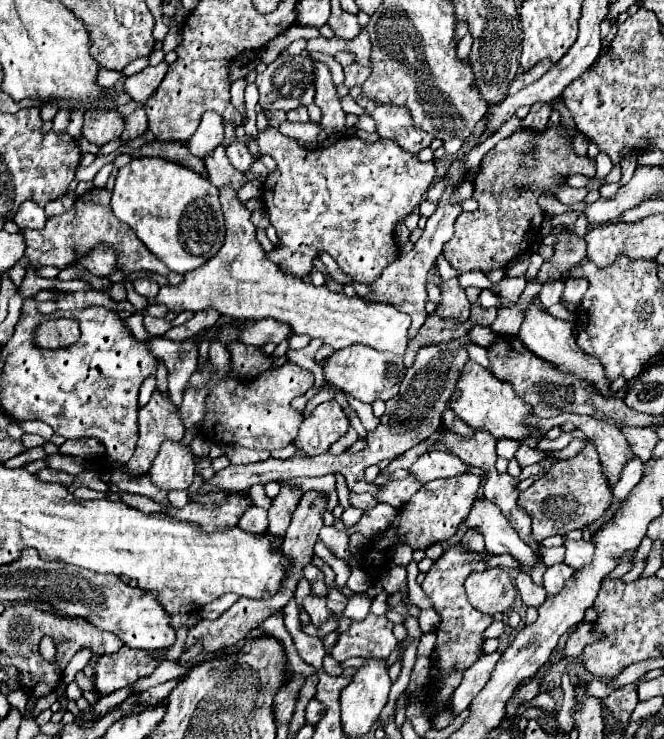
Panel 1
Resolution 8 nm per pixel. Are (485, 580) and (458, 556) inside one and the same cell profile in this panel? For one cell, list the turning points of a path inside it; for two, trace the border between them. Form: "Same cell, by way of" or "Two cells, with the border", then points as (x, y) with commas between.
Two cells, with the border (487, 568), (485, 571), (472, 571), (467, 576), (464, 587), (468, 601), (478, 611), (493, 616)

